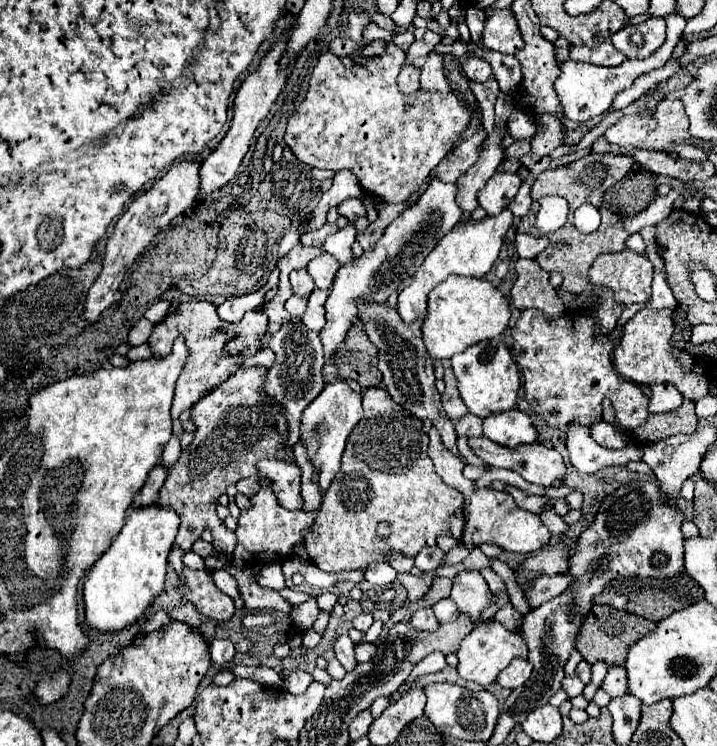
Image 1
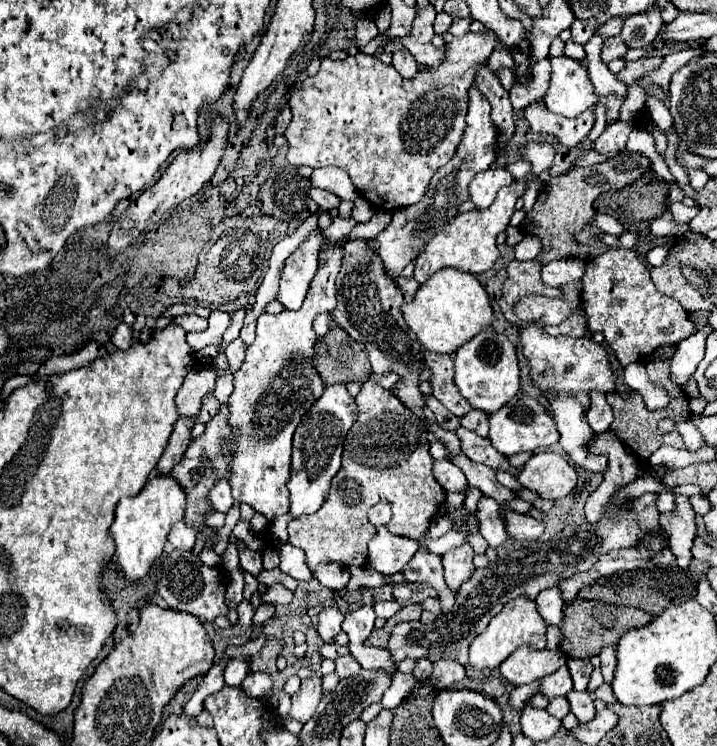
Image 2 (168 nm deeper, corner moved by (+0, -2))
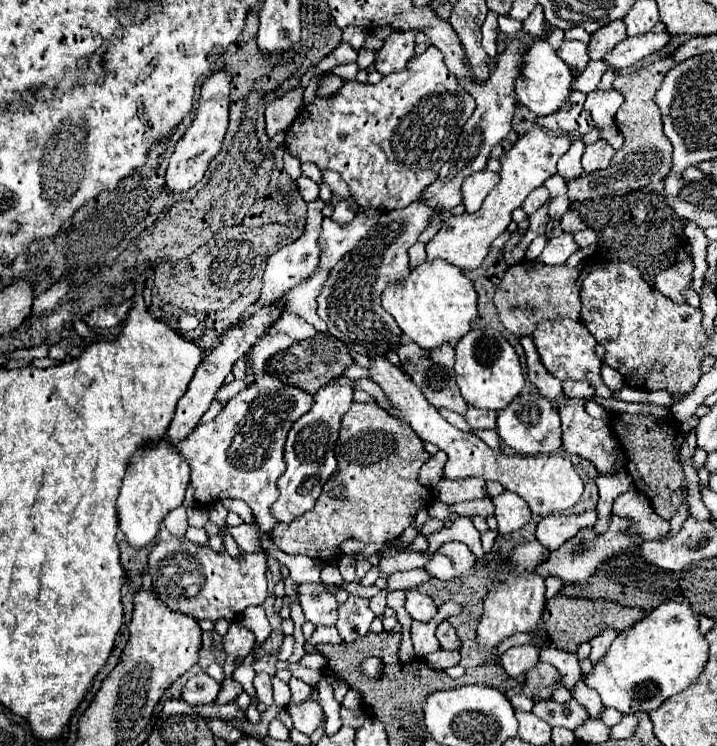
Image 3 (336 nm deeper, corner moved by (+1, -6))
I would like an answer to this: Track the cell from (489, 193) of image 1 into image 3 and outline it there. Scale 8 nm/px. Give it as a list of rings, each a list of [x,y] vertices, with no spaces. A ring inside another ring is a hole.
[[[481,170],[477,174],[471,174],[465,178],[465,184],[461,186],[463,192],[463,204],[467,212],[477,212],[485,200],[485,196],[493,190],[493,186],[499,182],[499,176],[489,170]]]

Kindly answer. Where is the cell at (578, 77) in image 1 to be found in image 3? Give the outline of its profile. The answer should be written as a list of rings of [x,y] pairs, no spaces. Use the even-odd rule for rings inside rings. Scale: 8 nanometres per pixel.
[[[499,16],[499,32],[505,36],[505,38],[499,38],[497,40],[497,56],[501,56],[507,48],[507,44],[513,40],[513,38],[519,38],[523,44],[525,44],[525,52],[523,52],[523,64],[521,64],[521,72],[517,76],[517,82],[515,82],[515,96],[517,100],[527,106],[531,112],[535,112],[537,116],[547,116],[547,114],[553,114],[555,110],[559,110],[561,106],[567,104],[567,98],[571,94],[569,86],[571,86],[571,72],[569,68],[563,64],[563,60],[557,58],[555,50],[551,48],[551,44],[547,40],[533,40],[531,36],[523,34],[523,28],[521,28],[521,22],[519,20],[513,20],[509,16]]]

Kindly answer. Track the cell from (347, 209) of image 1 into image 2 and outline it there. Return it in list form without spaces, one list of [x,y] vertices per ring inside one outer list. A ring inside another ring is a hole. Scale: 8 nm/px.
[[[312,188],[310,190],[310,196],[312,200],[322,208],[322,210],[332,210],[332,208],[338,208],[340,206],[340,198],[328,190],[318,190],[318,188]]]

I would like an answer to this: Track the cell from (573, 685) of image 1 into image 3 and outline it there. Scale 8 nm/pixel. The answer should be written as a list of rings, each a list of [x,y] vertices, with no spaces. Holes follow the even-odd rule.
[[[539,662],[537,668],[527,672],[527,680],[525,680],[525,694],[531,696],[535,690],[539,688],[555,688],[555,682],[559,682],[561,676],[557,672],[557,668],[553,668],[547,662]]]

